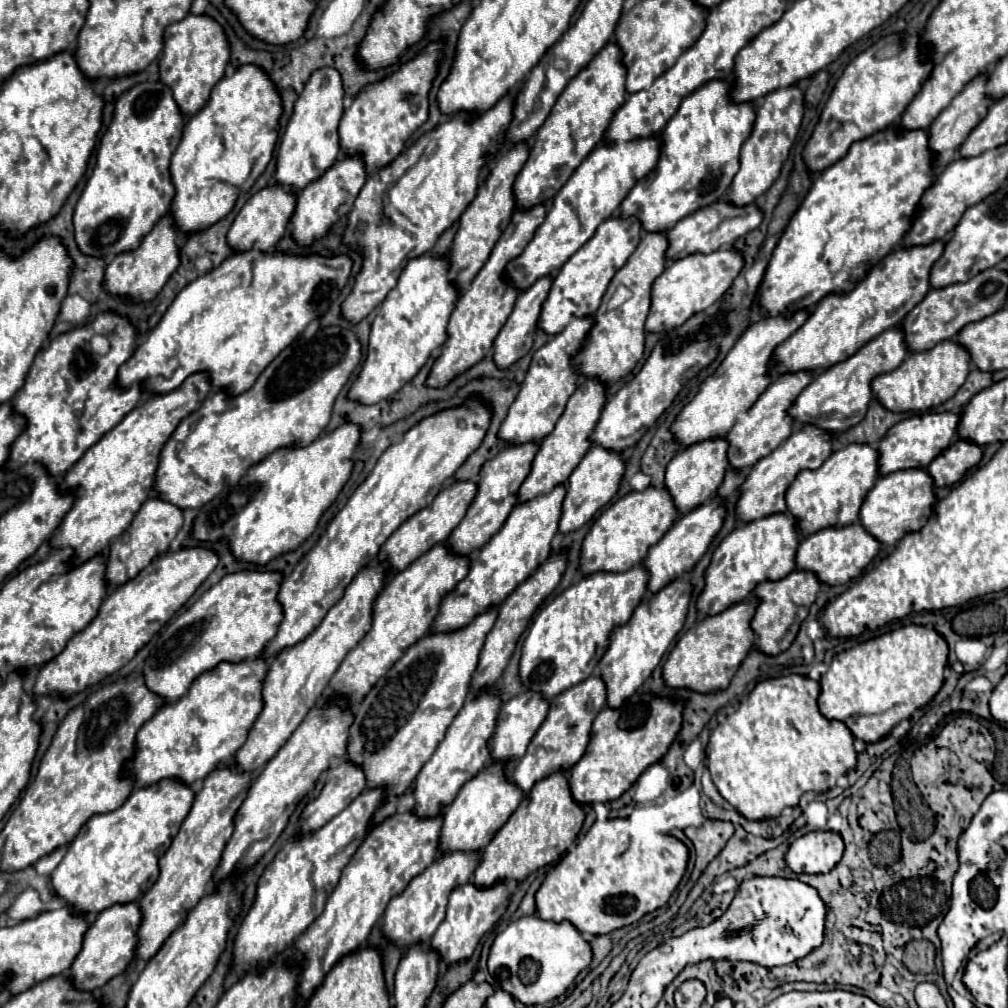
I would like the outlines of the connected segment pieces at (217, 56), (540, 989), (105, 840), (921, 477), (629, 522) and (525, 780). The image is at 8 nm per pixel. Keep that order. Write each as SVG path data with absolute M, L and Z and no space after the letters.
M188 14L184 20L166 28L164 54L160 60L160 80L172 88L182 114L190 118L210 98L210 90L224 76L230 62L230 44L226 30L212 16Z
M524 916L508 924L508 928L494 938L488 956L488 970L502 990L526 1006L536 1006L562 996L590 960L590 944L570 922L558 924L538 916Z
M164 778L156 784L136 788L118 810L92 816L64 860L52 872L52 888L66 898L78 914L98 914L114 904L134 902L158 880L158 860L178 834L182 820L190 812L194 790L180 778Z
M922 468L898 470L886 476L878 476L874 488L868 492L862 504L860 522L882 544L898 544L906 534L918 532L918 528L922 528L922 524L926 524L926 520L932 516L938 502L934 488L936 486L932 476Z
M648 486L642 492L630 492L622 496L616 504L612 504L608 510L600 514L600 518L594 522L592 530L584 538L582 544L584 574L592 574L598 570L624 572L640 564L648 556L648 550L670 530L678 516L680 512L668 488Z
M590 676L582 684L576 684L574 688L562 692L562 696L554 696L554 700L550 700L550 712L544 724L534 734L526 754L522 756L522 760L518 760L510 776L512 782L524 792L530 792L530 788L548 774L556 770L570 770L584 756L586 744L590 742L590 730L594 718L604 706L606 706L606 682L602 680L602 676Z

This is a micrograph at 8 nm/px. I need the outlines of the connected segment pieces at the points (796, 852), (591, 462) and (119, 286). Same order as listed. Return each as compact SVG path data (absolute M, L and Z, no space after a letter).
M808 832L796 838L784 862L794 874L826 874L842 858L844 842L834 832Z
M590 448L584 460L578 464L578 468L570 474L566 486L568 494L564 498L562 506L562 518L560 518L560 530L570 532L594 518L596 512L600 512L618 492L622 476L626 472L626 460L622 458L622 452L606 452L606 448Z
M172 214L162 216L162 220L158 220L158 224L142 238L138 248L120 252L112 258L112 262L106 266L104 288L110 294L120 294L124 298L128 296L134 300L152 300L162 290L172 272L178 268L178 252L180 252L176 244L178 236L180 230L174 222L174 216Z

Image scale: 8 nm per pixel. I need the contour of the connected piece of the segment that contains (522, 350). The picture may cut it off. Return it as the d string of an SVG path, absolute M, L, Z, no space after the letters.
M542 276L518 294L512 314L494 340L494 360L500 368L512 366L532 348L538 330L534 328L534 324L538 324L538 308L542 308L542 300L546 300L546 292L550 292L550 280L554 280L554 276Z

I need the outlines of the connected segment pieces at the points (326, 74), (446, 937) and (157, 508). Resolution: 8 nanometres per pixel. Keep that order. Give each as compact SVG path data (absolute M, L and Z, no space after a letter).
M318 68L306 82L304 92L294 104L294 114L278 150L276 180L290 190L302 190L306 184L322 176L340 154L338 124L344 112L344 88L336 68Z
M502 880L494 882L490 888L480 888L474 882L454 888L454 892L450 894L450 900L448 900L446 918L434 932L428 948L438 950L440 956L450 964L458 962L462 958L470 958L478 940L500 920L500 916L508 910L508 904L510 904L510 894L508 894L506 882L502 882Z
M158 496L148 498L134 516L132 524L126 528L126 532L122 532L110 542L106 564L108 584L124 584L126 580L134 578L142 568L146 568L146 564L150 564L154 556L168 550L170 542L176 538L182 524L184 524L184 512L176 504L170 504Z

